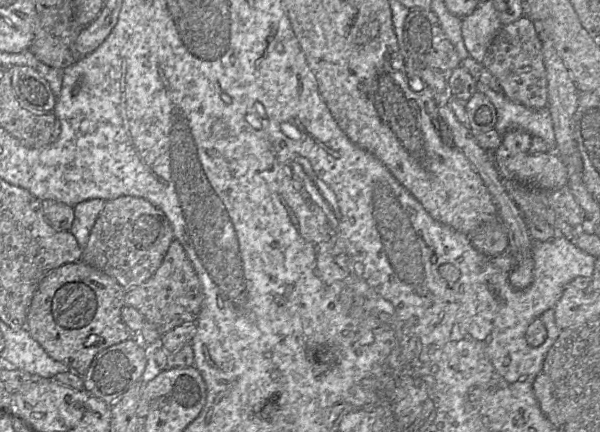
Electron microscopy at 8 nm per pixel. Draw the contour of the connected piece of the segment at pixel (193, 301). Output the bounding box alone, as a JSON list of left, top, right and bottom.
[125,239,203,335]

